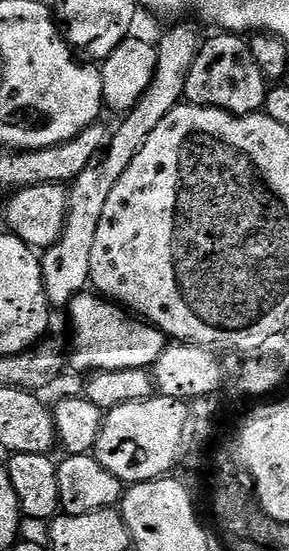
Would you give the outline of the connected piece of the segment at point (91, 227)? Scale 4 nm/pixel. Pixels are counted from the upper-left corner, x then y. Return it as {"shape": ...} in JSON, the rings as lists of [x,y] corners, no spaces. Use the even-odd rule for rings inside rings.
{"shape":[[[172,27],[158,39],[158,69],[150,89],[146,89],[143,99],[123,116],[117,131],[111,132],[108,146],[96,156],[67,188],[68,216],[64,222],[64,232],[60,239],[42,255],[44,268],[44,288],[49,304],[53,308],[67,308],[75,295],[81,294],[90,283],[90,249],[94,249],[94,233],[98,233],[98,221],[102,221],[102,209],[106,209],[106,197],[110,197],[118,177],[126,173],[130,161],[138,157],[138,149],[146,145],[146,137],[158,129],[158,124],[184,99],[186,77],[194,65],[196,55],[202,46],[202,35],[192,27]]]}

